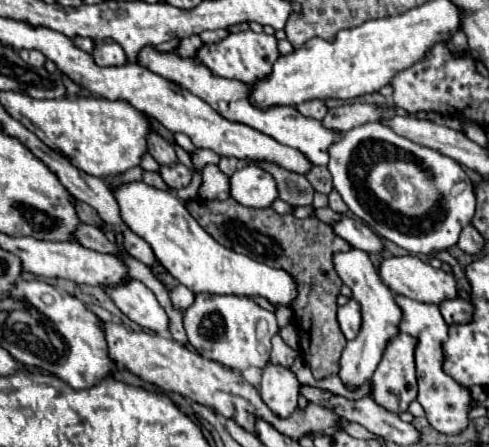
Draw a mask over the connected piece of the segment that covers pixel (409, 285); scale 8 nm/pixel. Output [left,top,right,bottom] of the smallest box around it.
[378,255,456,303]

